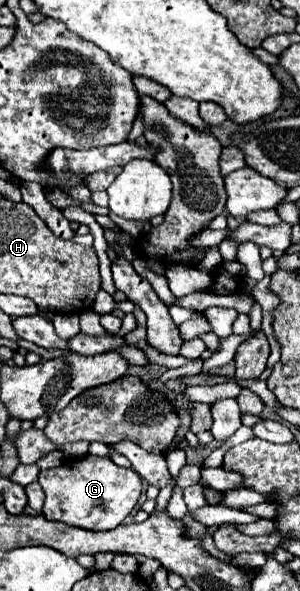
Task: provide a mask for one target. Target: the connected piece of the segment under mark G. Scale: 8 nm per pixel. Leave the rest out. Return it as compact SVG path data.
M96 455L66 459L54 469L40 471L38 483L46 493L46 503L42 509L46 519L70 523L74 527L86 527L92 531L106 531L122 525L142 493L140 475L136 475L132 469L118 467L110 457Z

